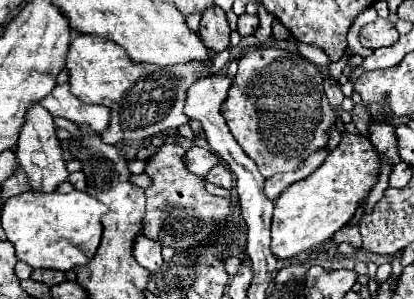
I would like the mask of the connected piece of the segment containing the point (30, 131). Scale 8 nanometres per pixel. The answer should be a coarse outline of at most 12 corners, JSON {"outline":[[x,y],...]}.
{"outline":[[35,103],[17,159],[31,189],[51,193],[67,179],[53,117]]}

